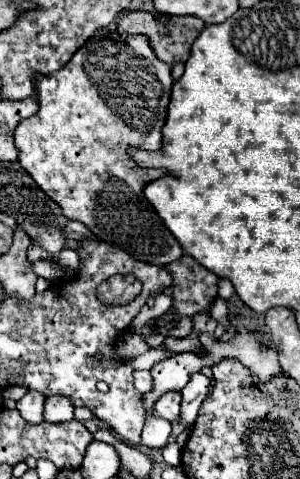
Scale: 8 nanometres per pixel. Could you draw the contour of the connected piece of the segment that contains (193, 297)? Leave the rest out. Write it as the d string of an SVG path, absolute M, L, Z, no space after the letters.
M183 255L181 259L165 265L165 271L173 277L173 303L175 317L171 321L161 319L157 323L159 333L167 333L183 317L193 317L195 313L209 313L217 295L217 281L219 277L205 267L201 267L193 257Z

